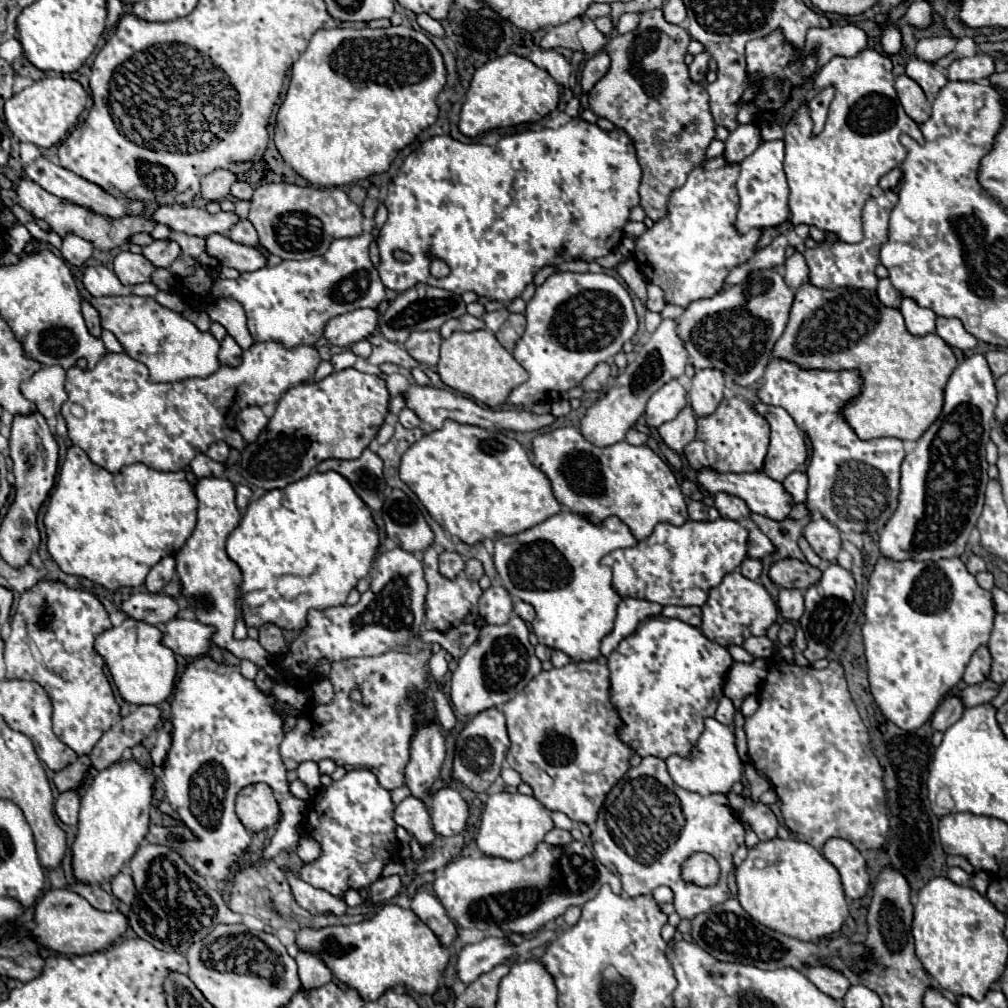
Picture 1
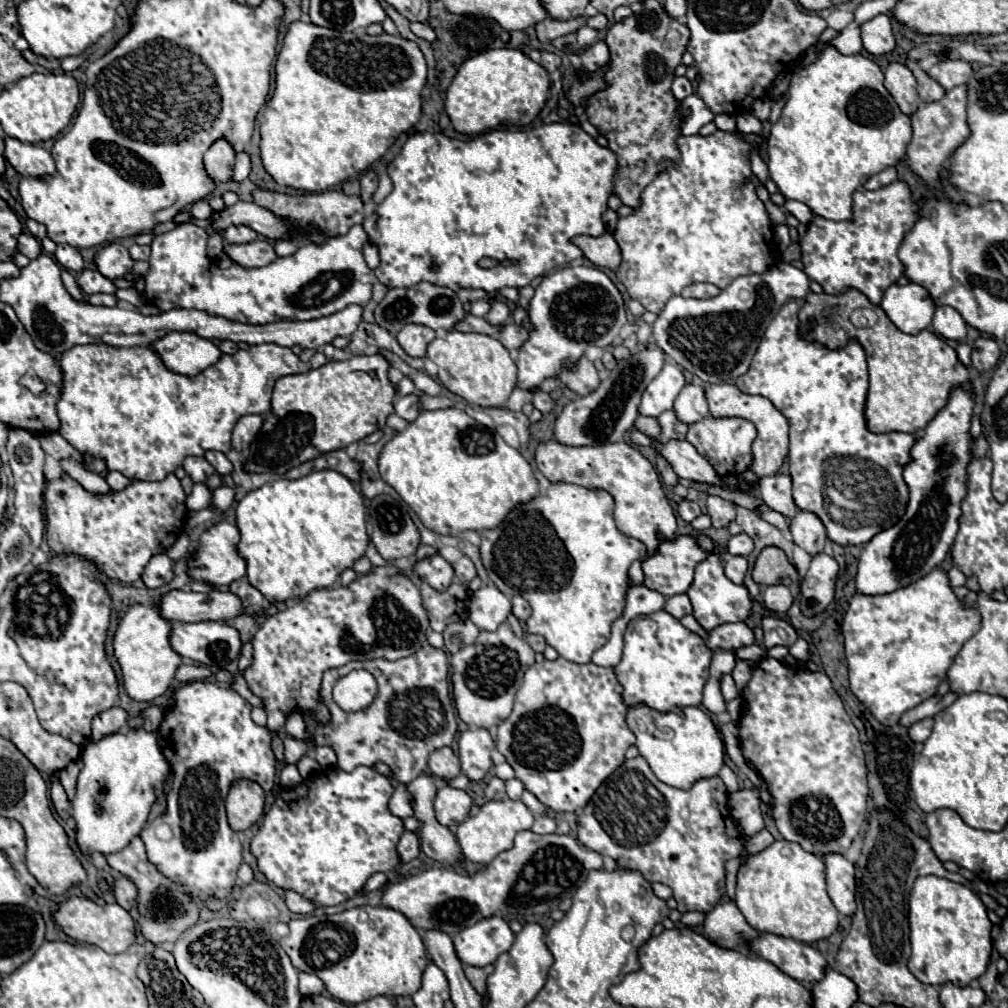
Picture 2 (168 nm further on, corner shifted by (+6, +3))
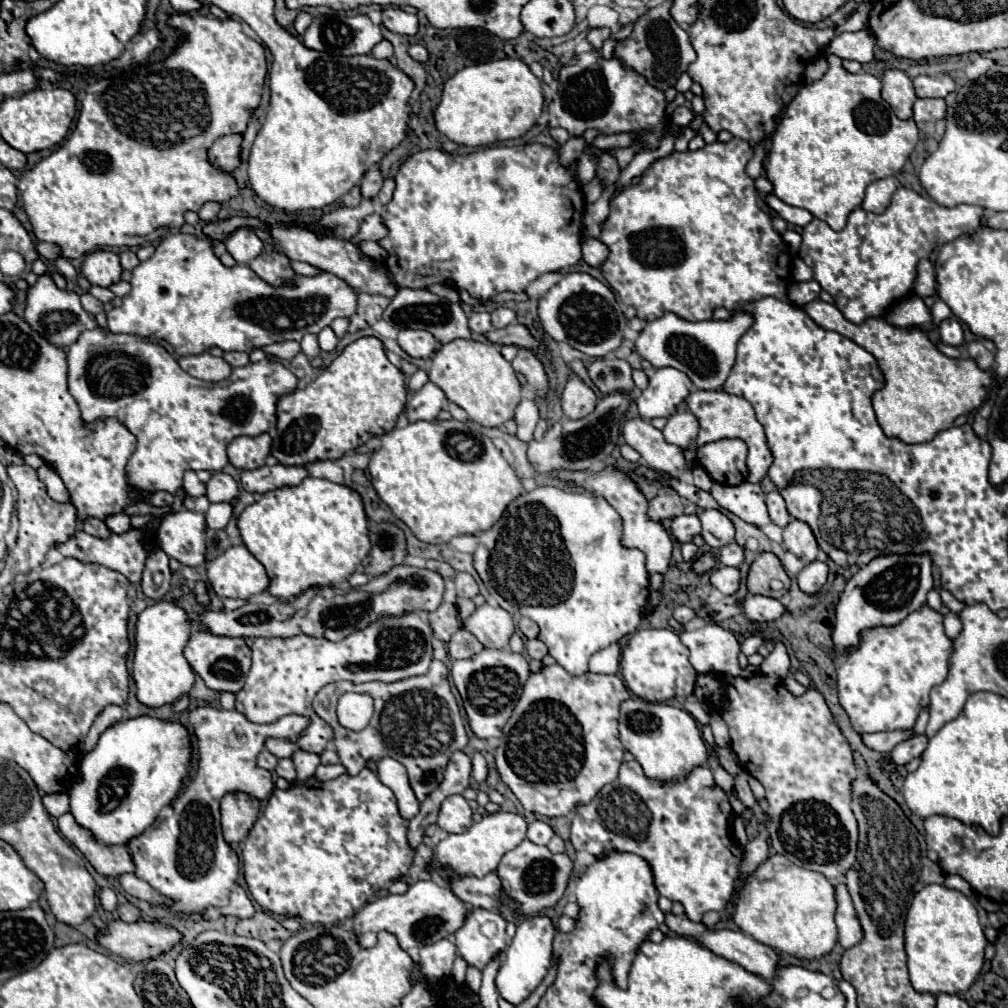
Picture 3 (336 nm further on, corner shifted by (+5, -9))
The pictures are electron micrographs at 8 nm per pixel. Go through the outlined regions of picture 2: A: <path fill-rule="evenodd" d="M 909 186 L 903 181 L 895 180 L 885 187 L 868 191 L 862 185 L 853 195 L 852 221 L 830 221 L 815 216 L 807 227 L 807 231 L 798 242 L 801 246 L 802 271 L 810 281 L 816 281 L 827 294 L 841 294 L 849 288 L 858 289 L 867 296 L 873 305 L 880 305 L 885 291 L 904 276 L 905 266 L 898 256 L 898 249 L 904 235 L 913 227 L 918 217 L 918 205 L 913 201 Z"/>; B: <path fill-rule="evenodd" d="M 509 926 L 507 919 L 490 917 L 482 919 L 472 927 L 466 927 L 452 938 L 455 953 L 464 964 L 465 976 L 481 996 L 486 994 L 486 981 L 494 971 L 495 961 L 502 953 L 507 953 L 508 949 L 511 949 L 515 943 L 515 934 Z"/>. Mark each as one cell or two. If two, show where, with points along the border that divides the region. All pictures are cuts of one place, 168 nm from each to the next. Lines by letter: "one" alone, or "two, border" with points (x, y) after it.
A: one
B: two, border (464, 965), (479, 966), (493, 965)

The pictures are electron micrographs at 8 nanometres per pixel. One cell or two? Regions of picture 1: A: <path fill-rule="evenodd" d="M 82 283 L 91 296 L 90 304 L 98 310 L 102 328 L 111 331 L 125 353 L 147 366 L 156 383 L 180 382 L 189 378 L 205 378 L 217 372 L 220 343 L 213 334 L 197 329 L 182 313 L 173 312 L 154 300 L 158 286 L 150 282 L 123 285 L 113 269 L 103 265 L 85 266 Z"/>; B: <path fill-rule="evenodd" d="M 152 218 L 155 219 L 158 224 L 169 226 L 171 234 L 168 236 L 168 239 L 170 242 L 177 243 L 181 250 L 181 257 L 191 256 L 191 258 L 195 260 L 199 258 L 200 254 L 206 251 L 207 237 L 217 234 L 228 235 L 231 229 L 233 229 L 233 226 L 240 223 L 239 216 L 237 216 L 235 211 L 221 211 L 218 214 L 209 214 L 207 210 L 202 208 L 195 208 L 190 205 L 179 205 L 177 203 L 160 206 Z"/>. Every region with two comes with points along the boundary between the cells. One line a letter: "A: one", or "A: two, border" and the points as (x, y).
A: two, border (153, 297), (129, 294), (92, 298)
B: two, border (171, 231), (183, 231), (192, 235), (199, 235), (205, 239)

